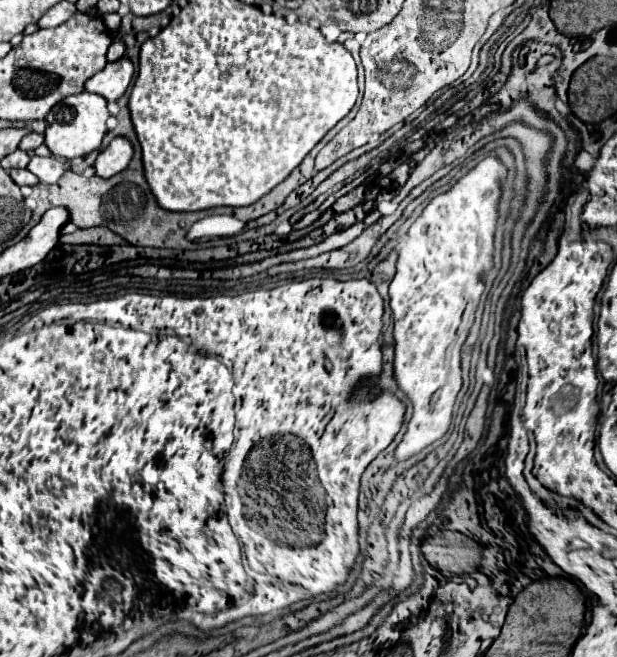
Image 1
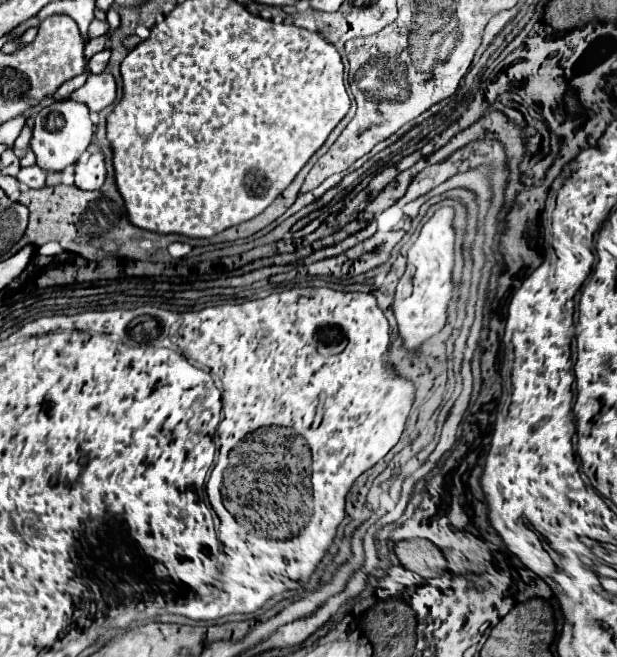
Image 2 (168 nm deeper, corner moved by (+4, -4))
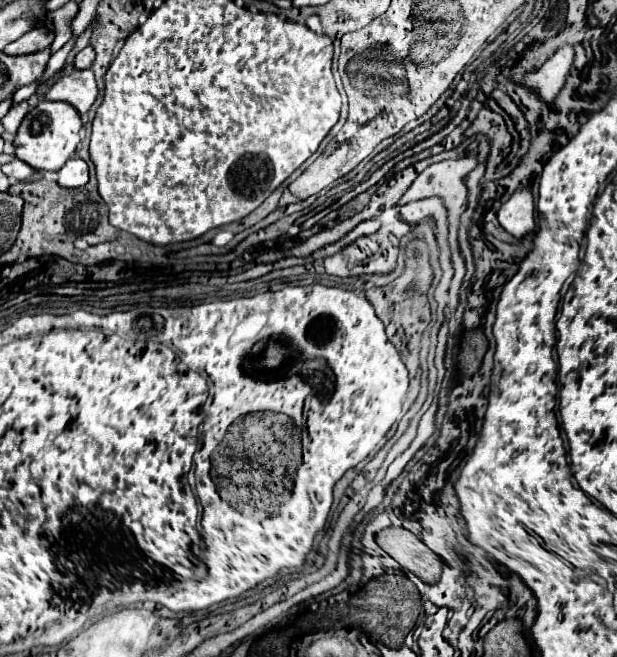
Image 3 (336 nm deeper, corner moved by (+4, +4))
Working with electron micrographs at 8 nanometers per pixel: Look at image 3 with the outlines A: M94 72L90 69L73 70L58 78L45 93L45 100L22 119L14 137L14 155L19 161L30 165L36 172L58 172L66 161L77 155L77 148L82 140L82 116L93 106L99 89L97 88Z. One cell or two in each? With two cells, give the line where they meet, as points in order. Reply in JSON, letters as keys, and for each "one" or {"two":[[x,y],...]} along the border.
{"A":{"two":[[45,100],[60,100],[68,103],[81,117]]}}

